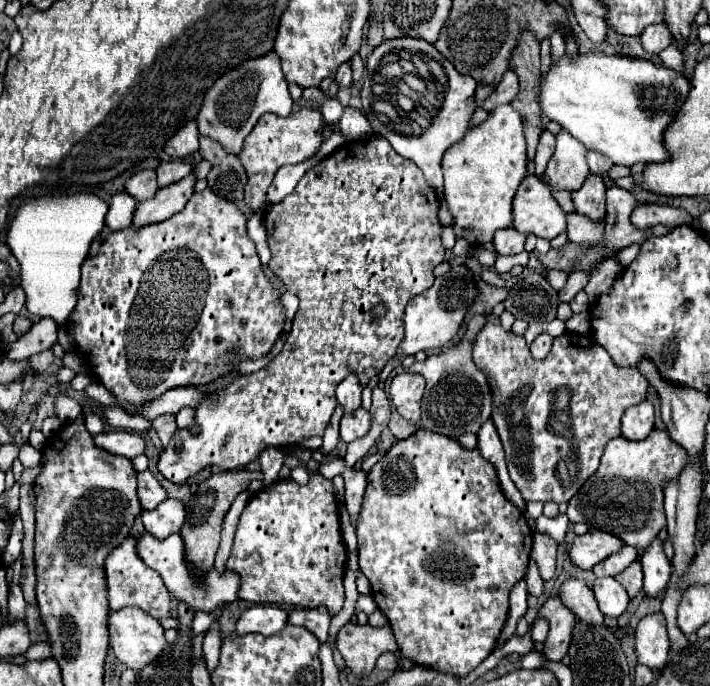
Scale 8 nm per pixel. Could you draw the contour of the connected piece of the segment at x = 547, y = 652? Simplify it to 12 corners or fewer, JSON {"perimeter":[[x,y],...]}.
{"perimeter":[[557,596],[539,610],[551,626],[543,656],[561,662],[575,614]]}

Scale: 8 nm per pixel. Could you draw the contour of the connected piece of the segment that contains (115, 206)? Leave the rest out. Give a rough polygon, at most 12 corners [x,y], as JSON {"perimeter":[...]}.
{"perimeter":[[127,192],[109,200],[105,224],[123,230],[133,220],[137,202]]}

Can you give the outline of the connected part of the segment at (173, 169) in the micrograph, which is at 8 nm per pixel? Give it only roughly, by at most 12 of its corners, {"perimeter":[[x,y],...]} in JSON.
{"perimeter":[[189,160],[161,162],[159,186],[179,182],[191,172]]}

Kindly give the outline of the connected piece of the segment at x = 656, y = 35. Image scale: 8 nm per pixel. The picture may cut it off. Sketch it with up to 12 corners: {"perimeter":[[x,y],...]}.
{"perimeter":[[663,22],[645,28],[641,44],[645,52],[659,54],[671,44]]}

